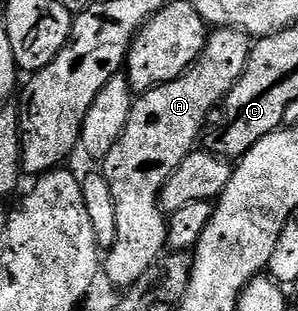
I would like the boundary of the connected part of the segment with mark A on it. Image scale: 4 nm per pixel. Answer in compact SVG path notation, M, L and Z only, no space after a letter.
M216 28L209 31L204 53L184 75L157 88L151 88L133 103L122 138L102 161L102 174L110 186L110 194L114 194L114 210L118 213L118 238L114 238L114 246L107 249L103 257L102 272L103 275L108 275L109 282L120 288L119 290L132 288L134 282L138 282L138 278L142 278L142 274L146 274L146 270L150 270L150 266L154 266L154 262L165 255L168 222L164 209L160 207L160 191L170 174L174 174L174 170L178 170L180 163L197 147L196 139L199 138L208 115L223 105L238 78L242 78L252 45L253 41L248 33L241 32L239 28Z

